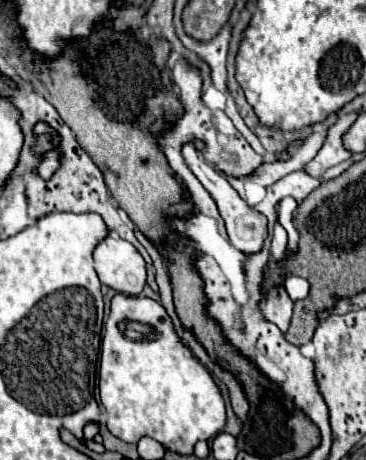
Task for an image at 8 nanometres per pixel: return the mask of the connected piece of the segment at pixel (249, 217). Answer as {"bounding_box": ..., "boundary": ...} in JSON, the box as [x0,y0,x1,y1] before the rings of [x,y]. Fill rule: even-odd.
{"bounding_box":[182,145,268,255],"boundary":[[[184,145],[184,147],[182,147],[182,153],[184,153],[186,163],[188,163],[190,169],[194,171],[194,175],[200,179],[200,183],[202,183],[204,189],[210,193],[210,197],[216,201],[218,213],[220,213],[220,217],[222,217],[224,223],[226,223],[228,237],[230,237],[232,245],[234,245],[240,253],[244,253],[244,255],[254,255],[254,253],[258,253],[258,251],[262,249],[262,245],[264,245],[264,239],[268,237],[268,219],[266,219],[262,213],[258,213],[256,209],[252,209],[252,207],[238,195],[238,191],[236,191],[224,177],[220,177],[220,173],[216,173],[210,165],[206,165],[204,159],[198,155],[198,151],[196,151],[194,145]]]}

